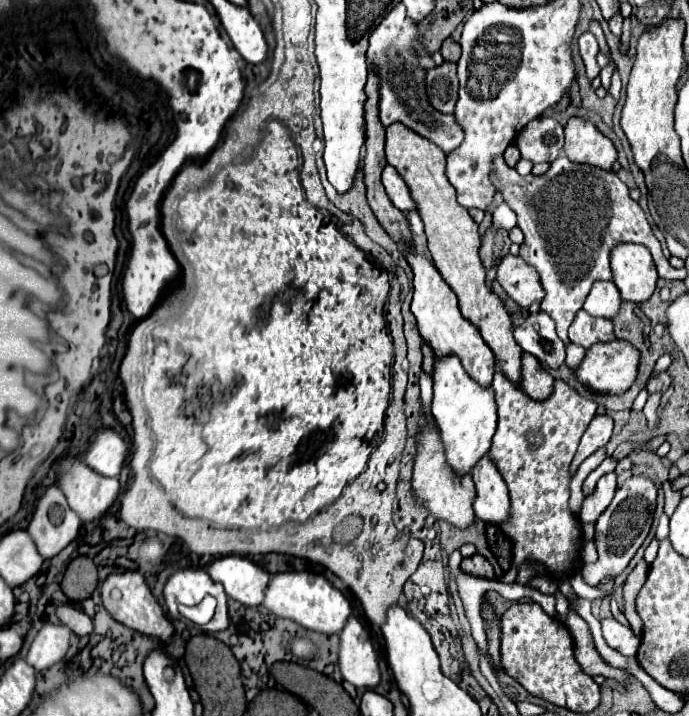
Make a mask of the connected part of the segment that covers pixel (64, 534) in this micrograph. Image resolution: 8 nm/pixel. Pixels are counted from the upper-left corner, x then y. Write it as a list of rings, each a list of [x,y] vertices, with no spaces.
[[[46,487],[28,523],[28,533],[32,535],[40,555],[44,559],[58,555],[78,535],[78,529],[80,517],[68,507],[60,487]]]

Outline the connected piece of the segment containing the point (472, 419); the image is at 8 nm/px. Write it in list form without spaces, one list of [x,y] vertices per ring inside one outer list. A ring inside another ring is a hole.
[[[458,357],[436,359],[434,363],[434,401],[432,415],[440,429],[446,461],[458,475],[468,475],[472,467],[490,451],[492,435],[496,431],[496,403],[492,387],[482,389],[478,383],[468,379]]]

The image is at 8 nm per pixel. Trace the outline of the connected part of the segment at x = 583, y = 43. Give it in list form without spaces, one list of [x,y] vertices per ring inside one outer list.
[[[590,31],[585,32],[578,39],[578,47],[580,47],[580,55],[586,65],[586,77],[588,81],[592,81],[600,73],[600,67],[596,65],[596,53],[598,53],[596,37]]]

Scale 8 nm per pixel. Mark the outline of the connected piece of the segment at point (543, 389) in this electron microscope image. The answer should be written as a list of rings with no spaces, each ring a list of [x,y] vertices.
[[[522,353],[522,375],[520,383],[516,383],[520,391],[528,393],[532,399],[546,399],[552,393],[552,383],[554,377],[540,367],[538,359],[530,353]]]

